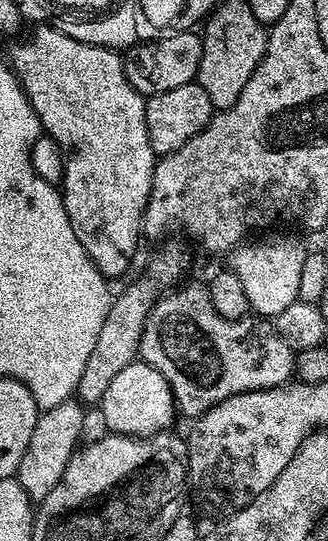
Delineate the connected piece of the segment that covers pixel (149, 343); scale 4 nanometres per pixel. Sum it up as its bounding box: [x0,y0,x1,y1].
[139,282,293,417]

